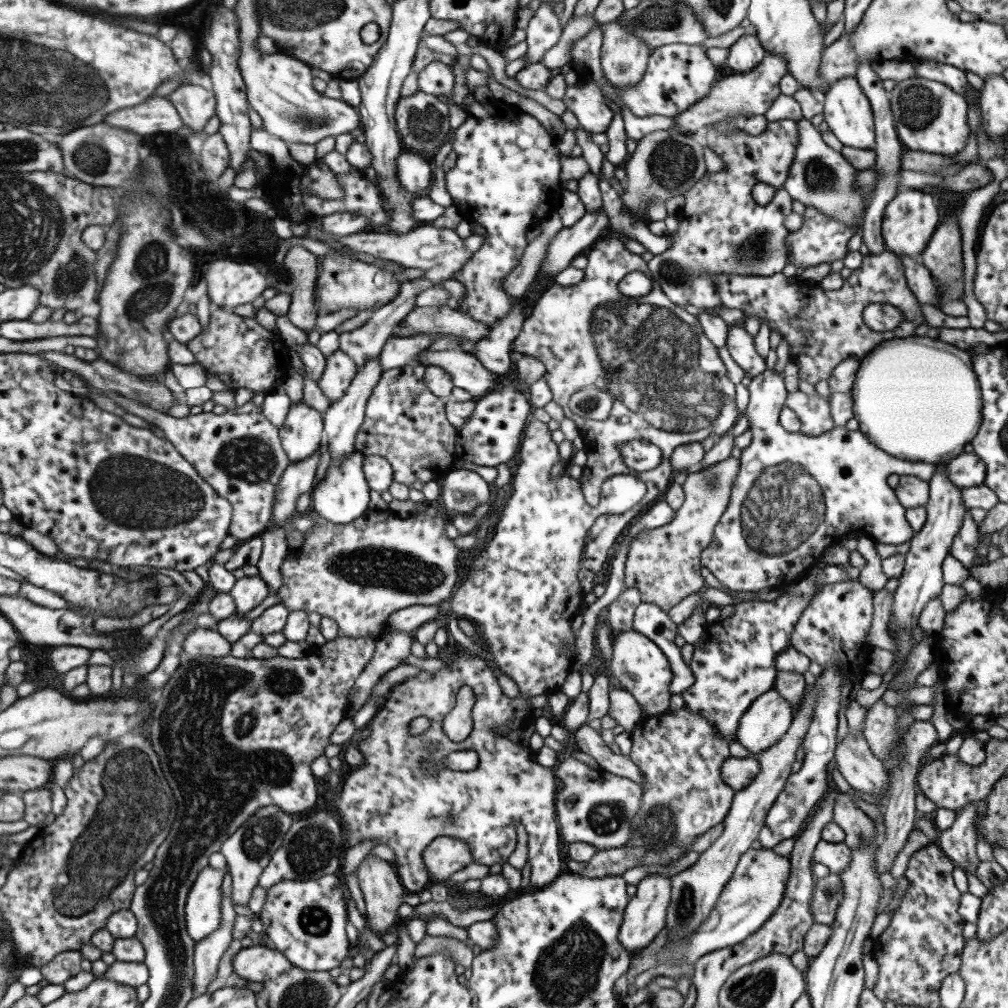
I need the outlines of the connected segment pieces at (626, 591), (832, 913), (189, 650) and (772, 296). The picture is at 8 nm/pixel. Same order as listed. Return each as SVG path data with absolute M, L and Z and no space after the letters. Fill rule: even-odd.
M623 588L616 600L608 605L608 623L614 633L620 634L633 629L636 607L641 603L641 594L637 588Z
M829 873L823 878L816 879L810 904L814 923L832 925L844 893L845 888L839 875Z
M198 627L190 632L182 646L181 663L192 661L196 657L225 658L230 656L232 645L217 631Z
M886 250L864 256L862 264L851 270L839 290L822 290L799 282L788 284L788 278L782 273L766 277L716 275L712 282L722 305L741 310L745 318L757 316L771 331L777 330L790 345L790 361L799 368L799 381L815 385L820 380L828 380L834 367L843 360L862 359L882 341L911 337L925 322L917 298L905 284L904 272L899 255ZM870 303L891 304L901 310L905 319L892 331L873 331L863 321L864 309Z

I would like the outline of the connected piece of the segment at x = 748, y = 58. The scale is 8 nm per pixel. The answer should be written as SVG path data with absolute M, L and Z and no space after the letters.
M744 34L731 46L724 66L742 74L756 68L763 61L766 53L756 35Z

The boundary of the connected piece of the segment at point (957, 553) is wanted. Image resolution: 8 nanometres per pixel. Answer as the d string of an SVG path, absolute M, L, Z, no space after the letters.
M965 512L962 526L954 537L951 555L957 558L965 567L985 564L988 561L977 553L977 526L972 516Z

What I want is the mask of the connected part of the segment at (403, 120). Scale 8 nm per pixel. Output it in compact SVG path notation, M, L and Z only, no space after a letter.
M418 90L410 96L402 96L395 110L396 130L401 144L416 154L425 153L428 156L436 154L452 134L448 117L448 105L433 94Z

